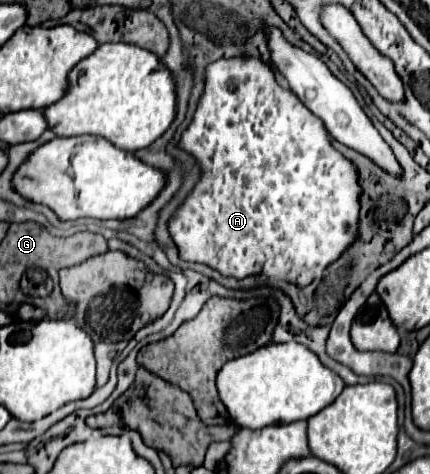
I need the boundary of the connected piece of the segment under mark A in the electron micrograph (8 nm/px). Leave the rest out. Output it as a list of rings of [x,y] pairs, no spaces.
[[[236,56],[234,60],[216,60],[206,66],[204,92],[198,100],[192,122],[182,132],[178,146],[196,158],[202,172],[194,190],[186,196],[182,206],[168,220],[170,238],[178,246],[178,254],[182,260],[206,264],[218,270],[222,276],[232,276],[236,280],[242,280],[246,276],[264,276],[294,284],[298,288],[306,288],[316,276],[322,276],[322,272],[332,264],[332,260],[338,260],[338,256],[342,256],[342,252],[350,248],[350,244],[354,244],[354,236],[358,236],[358,212],[360,212],[358,196],[362,194],[362,188],[358,184],[358,172],[354,164],[350,164],[350,160],[346,160],[338,150],[334,150],[330,134],[326,132],[322,120],[310,114],[308,108],[304,108],[304,104],[294,96],[290,88],[282,88],[276,82],[272,68],[262,64],[262,60],[242,60],[242,56]]]

